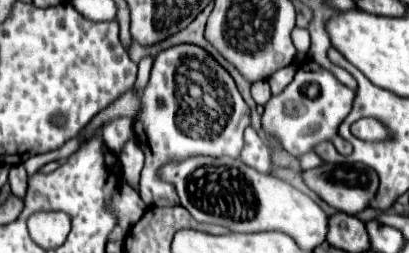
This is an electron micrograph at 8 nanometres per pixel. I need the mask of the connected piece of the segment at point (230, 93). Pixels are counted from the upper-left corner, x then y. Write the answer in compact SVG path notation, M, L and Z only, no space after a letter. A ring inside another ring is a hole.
M180 44L160 52L140 102L142 110L134 118L134 136L146 156L140 196L148 208L180 204L174 186L156 176L156 170L168 160L178 158L178 154L240 158L242 132L250 126L250 110L230 74L202 48ZM158 98L164 100L164 106L158 104Z

